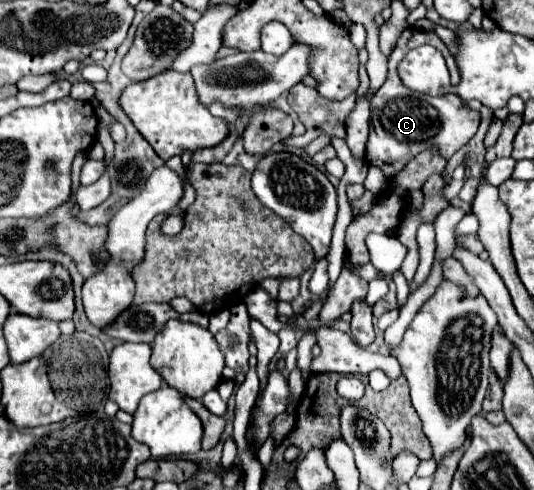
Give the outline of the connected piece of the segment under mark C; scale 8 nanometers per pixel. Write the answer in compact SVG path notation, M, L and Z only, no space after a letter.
M413 27L401 33L401 37L389 57L387 81L371 99L371 121L369 121L371 129L369 129L367 151L365 151L365 161L373 167L379 167L387 179L393 179L395 175L399 175L411 159L415 159L419 153L423 153L425 149L429 149L433 145L443 149L443 157L449 159L455 151L459 151L477 133L477 127L481 123L479 111L467 109L465 101L459 95L443 95L443 97L421 95L417 91L407 89L401 83L397 65L403 61L405 53L409 53L411 49L415 49L419 45L433 45L435 49L439 49L447 61L447 67L451 73L451 83L459 85L459 81L461 81L461 73L459 73L455 59L451 57L445 43L435 33L419 31Z

